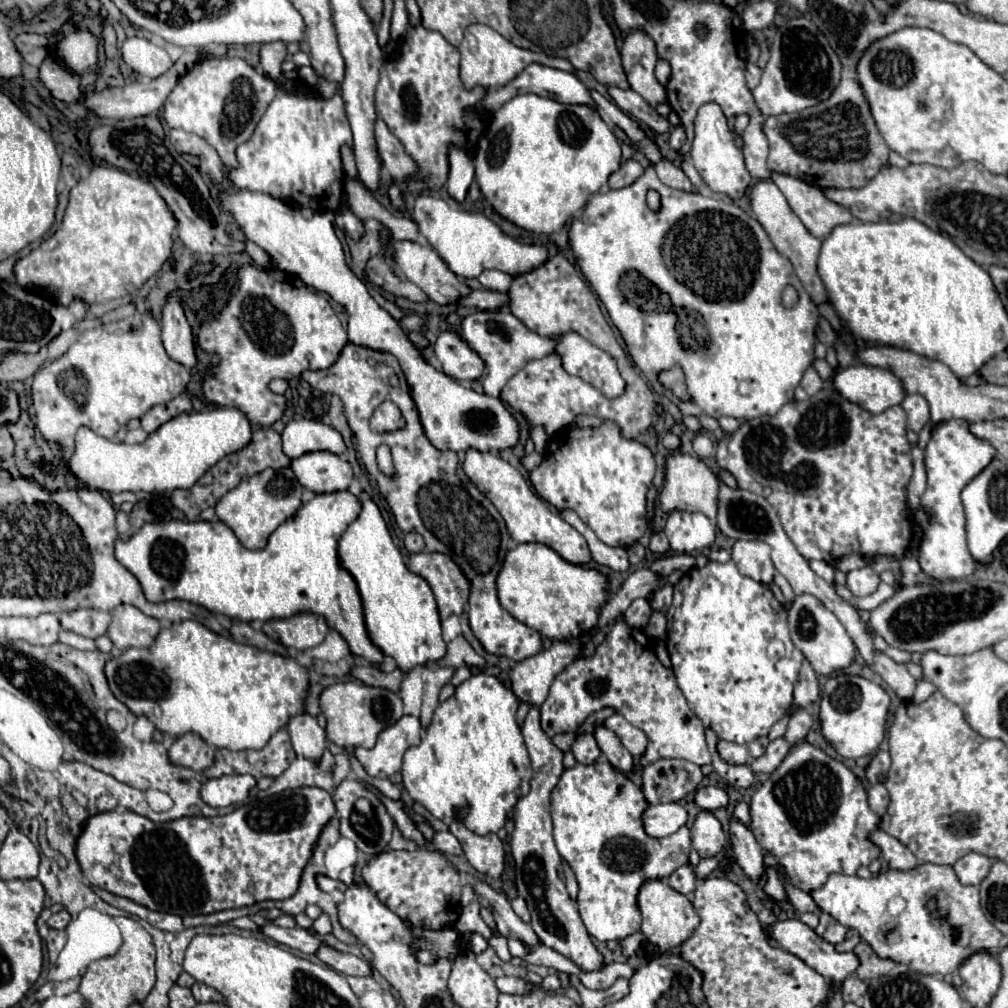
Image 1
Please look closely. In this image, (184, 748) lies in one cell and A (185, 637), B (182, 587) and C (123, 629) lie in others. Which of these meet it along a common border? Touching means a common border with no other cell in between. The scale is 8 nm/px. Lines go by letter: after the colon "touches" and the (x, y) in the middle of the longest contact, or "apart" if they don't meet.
A: touches (199, 735)
B: apart
C: apart

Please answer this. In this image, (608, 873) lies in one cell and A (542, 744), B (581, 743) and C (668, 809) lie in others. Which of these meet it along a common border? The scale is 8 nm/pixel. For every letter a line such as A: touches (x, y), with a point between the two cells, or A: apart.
A: touches (551, 816)
B: touches (589, 763)
C: touches (651, 835)

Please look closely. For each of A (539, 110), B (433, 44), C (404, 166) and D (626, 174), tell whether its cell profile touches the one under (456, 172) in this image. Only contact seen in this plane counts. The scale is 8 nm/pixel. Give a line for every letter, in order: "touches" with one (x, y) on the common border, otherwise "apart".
A: touches (473, 165)
B: touches (447, 157)
C: apart
D: apart

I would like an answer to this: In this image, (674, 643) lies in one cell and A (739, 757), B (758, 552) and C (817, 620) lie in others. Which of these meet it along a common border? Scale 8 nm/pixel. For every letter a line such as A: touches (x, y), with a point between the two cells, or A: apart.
A: touches (741, 743)
B: touches (747, 575)
C: touches (791, 638)

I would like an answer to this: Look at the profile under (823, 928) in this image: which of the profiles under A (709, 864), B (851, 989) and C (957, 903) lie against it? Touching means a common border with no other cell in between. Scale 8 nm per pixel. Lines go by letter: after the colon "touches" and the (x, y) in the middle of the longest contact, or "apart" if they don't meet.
A: apart
B: apart
C: touches (833, 918)

